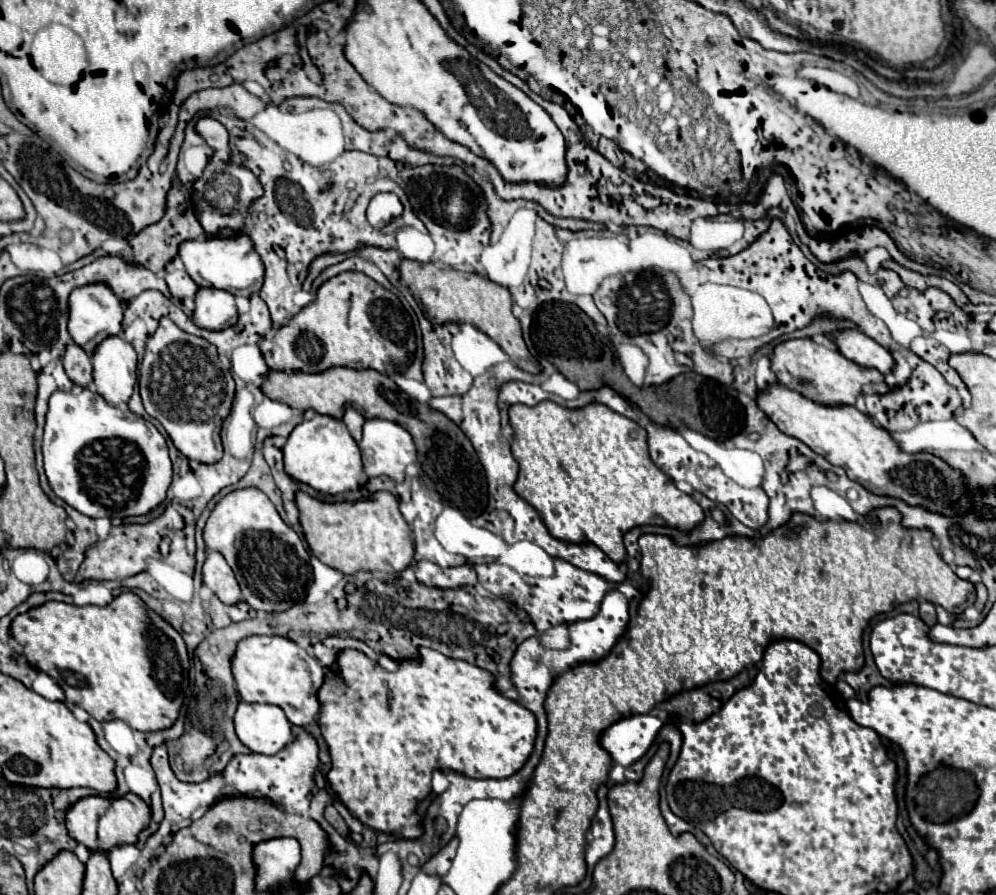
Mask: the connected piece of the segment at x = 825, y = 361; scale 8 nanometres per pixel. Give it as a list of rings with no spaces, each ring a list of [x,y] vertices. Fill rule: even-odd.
[[[791,339],[791,341],[779,343],[775,347],[771,369],[787,389],[797,391],[803,397],[827,407],[855,405],[865,385],[883,383],[883,375],[877,369],[859,367],[857,363],[845,359],[839,351],[831,351],[815,343],[813,339]]]

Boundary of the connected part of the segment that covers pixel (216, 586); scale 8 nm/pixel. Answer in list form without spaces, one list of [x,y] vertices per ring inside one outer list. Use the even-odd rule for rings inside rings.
[[[209,553],[203,565],[203,583],[225,603],[237,605],[241,601],[241,589],[233,575],[233,569],[225,563],[221,553]]]

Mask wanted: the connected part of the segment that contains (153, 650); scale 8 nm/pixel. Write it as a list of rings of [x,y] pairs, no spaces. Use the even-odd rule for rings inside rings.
[[[121,593],[105,607],[67,605],[49,601],[19,615],[11,635],[23,645],[23,655],[37,669],[51,675],[67,695],[67,701],[83,707],[97,721],[121,719],[137,731],[169,729],[181,711],[189,689],[189,655],[183,637],[151,611],[135,593]]]

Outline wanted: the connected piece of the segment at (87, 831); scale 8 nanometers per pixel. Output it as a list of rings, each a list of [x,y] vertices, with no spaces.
[[[127,793],[121,799],[113,797],[85,797],[77,801],[67,813],[67,831],[69,835],[85,845],[89,851],[103,851],[109,853],[113,847],[137,843],[139,833],[149,825],[151,811],[143,799],[133,793]]]

